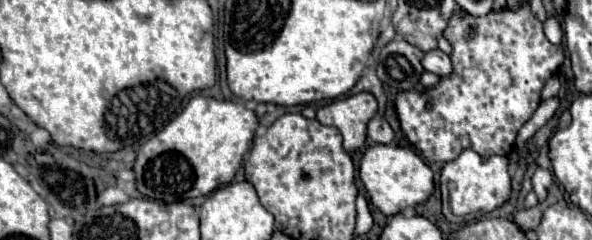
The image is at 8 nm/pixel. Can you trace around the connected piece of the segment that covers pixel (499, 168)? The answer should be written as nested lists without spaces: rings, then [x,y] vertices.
[[[466,149],[458,159],[448,161],[440,175],[440,193],[444,215],[448,221],[464,215],[486,215],[504,203],[512,195],[512,177],[508,173],[508,157],[480,157],[476,151]]]

